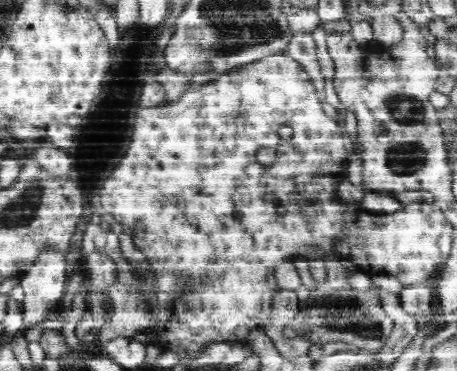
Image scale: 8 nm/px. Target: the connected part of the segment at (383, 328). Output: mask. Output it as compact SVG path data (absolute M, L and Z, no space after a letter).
M354 288L332 292L330 296L314 297L299 301L296 316L282 328L284 338L306 336L310 342L344 342L358 348L380 350L392 332L394 321L382 310L380 299L370 292L358 292Z

